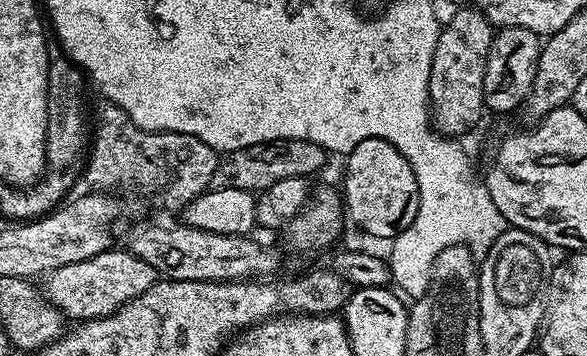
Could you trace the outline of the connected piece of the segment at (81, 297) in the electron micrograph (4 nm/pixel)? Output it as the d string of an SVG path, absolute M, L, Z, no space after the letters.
M106 249L98 256L82 260L78 264L66 264L43 279L44 297L60 309L65 319L87 320L110 316L126 303L142 296L142 292L146 292L157 282L157 272L150 268L150 264L146 264L146 260L134 256L131 249L116 249Z

